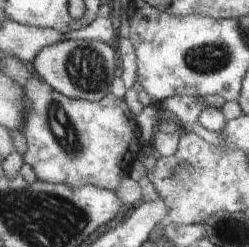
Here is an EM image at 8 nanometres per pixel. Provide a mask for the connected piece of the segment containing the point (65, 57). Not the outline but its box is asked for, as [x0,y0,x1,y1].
[30,39,117,102]

